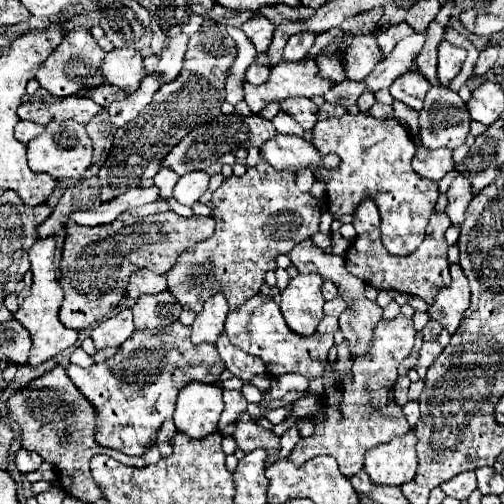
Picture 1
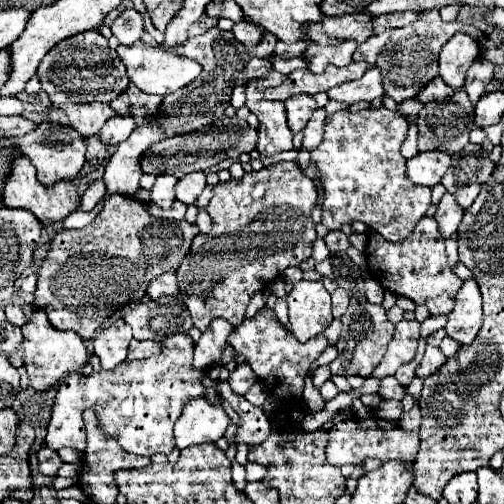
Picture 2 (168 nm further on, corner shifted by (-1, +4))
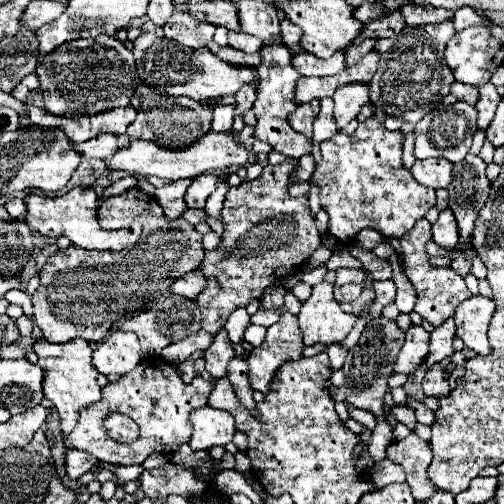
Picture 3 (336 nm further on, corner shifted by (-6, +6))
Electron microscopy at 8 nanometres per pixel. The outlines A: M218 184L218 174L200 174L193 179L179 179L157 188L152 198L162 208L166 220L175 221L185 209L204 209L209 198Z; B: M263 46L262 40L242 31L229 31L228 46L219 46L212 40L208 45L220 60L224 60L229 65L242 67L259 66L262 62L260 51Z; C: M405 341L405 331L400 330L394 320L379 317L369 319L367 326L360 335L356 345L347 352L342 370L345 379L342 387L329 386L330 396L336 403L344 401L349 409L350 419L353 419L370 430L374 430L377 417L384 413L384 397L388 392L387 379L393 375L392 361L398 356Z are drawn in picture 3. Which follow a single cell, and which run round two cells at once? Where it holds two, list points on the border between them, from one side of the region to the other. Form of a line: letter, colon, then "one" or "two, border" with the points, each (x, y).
A: two, border (192, 179), (183, 195), (184, 202), (188, 206)
B: two, border (228, 45), (249, 53), (259, 52)
C: two, border (345, 402), (347, 401), (356, 407), (368, 410), (376, 417)

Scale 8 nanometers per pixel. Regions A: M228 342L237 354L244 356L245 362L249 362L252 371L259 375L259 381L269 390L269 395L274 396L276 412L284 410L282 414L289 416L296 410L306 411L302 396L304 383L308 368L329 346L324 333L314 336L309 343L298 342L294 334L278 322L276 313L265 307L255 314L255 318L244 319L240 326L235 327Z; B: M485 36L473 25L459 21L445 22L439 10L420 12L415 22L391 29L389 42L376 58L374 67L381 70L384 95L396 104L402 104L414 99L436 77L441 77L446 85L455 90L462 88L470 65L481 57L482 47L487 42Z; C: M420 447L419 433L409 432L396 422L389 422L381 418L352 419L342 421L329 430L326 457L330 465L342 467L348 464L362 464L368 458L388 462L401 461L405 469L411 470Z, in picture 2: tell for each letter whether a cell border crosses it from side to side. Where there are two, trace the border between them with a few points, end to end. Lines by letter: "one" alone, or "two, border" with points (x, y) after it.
A: one
B: two, border (483, 44), (467, 32), (457, 31), (440, 48), (438, 55), (439, 76)
C: one

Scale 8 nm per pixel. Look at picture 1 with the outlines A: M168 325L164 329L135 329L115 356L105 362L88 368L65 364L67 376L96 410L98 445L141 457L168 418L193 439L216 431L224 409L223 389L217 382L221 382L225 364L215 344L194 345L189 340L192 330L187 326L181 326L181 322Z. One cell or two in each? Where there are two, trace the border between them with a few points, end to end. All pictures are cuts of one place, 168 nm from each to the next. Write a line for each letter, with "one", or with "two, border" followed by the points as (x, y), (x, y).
A: two, border (216, 384), (198, 380), (191, 380), (185, 383), (178, 390), (172, 417)

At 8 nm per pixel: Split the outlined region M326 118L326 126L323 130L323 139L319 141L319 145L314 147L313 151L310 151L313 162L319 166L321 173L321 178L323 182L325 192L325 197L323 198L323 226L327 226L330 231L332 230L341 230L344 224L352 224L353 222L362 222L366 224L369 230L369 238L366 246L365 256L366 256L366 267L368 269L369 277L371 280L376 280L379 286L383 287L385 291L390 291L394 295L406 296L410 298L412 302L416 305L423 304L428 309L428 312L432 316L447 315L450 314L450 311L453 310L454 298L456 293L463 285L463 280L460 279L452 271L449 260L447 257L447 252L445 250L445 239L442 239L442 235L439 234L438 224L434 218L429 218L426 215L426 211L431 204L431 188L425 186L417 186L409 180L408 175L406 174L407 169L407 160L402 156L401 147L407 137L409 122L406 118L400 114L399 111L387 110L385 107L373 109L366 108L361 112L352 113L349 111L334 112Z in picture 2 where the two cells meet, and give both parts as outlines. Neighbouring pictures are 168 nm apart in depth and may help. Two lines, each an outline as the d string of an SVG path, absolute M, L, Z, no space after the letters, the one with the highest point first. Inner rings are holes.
M385 107L373 109L366 108L361 112L352 113L349 111L334 112L326 118L326 126L323 130L323 139L319 141L319 145L314 147L313 151L310 151L313 162L319 166L321 173L321 178L323 182L325 192L325 197L323 198L323 226L327 226L330 231L332 230L341 230L344 224L352 224L353 222L362 222L366 224L368 229L371 231L377 232L380 236L384 237L387 242L390 243L400 243L406 241L406 238L409 238L410 234L413 233L414 228L417 226L419 220L426 215L426 211L431 204L431 188L425 186L417 186L409 180L408 175L406 174L407 169L407 160L402 156L401 147L407 137L409 122L406 118L400 114L399 111L387 110Z
M422 217L409 238L400 243L387 242L384 237L371 230L368 233L365 256L371 280L376 280L385 291L406 296L416 305L423 304L432 316L450 314L463 280L454 274L449 265L445 239L439 234L434 218Z

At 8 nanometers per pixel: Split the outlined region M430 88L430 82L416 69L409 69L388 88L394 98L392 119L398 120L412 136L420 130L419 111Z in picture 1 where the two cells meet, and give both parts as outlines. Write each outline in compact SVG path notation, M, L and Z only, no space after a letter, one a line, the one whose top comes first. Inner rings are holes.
M409 69L408 72L392 82L392 86L388 90L394 100L421 111L425 95L429 93L430 88L432 88L430 82L427 82L419 71Z
M394 100L393 105L393 118L398 120L405 130L409 132L412 136L418 134L419 129L419 111L414 110L411 106L407 106L407 104L403 104L403 102L398 102L398 100Z

